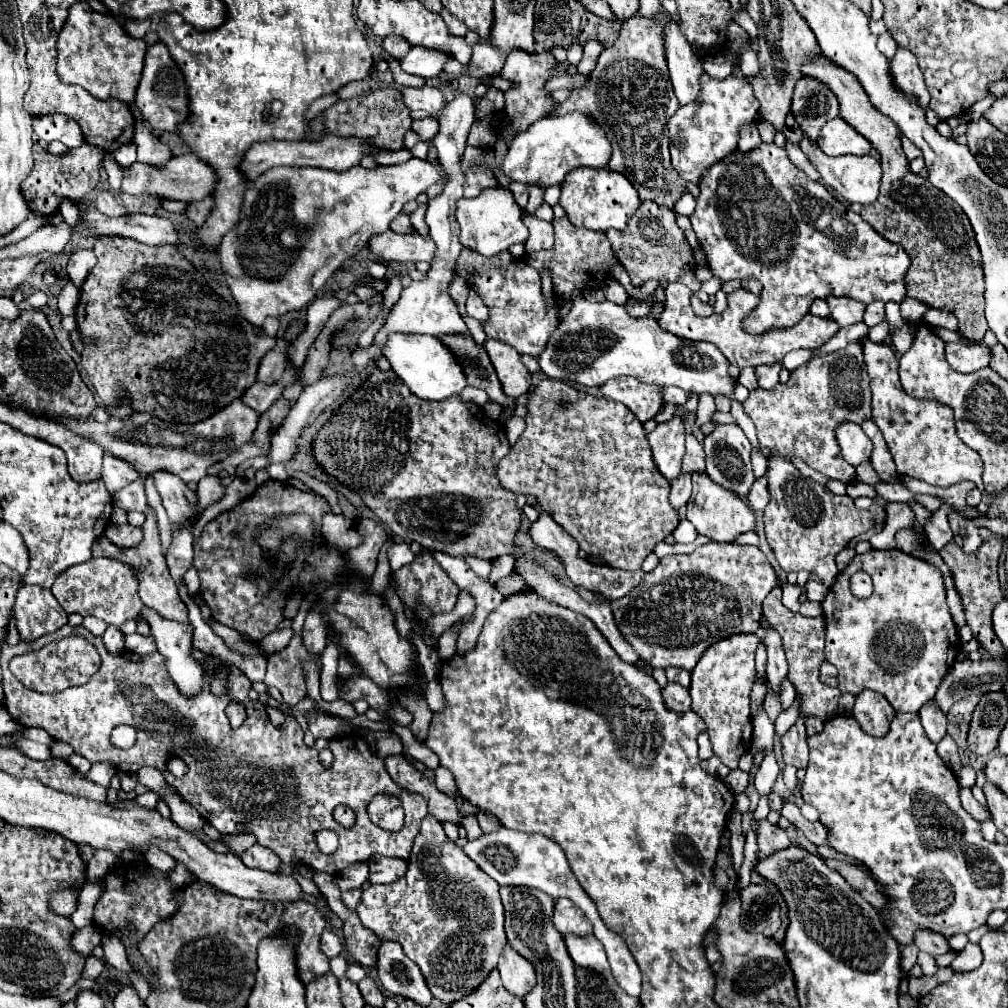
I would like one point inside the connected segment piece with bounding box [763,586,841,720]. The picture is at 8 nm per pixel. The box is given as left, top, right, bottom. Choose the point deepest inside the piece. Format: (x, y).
(803, 638)

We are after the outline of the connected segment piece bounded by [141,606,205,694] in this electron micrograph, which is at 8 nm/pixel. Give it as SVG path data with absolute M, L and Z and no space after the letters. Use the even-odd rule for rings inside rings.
M147 606L141 610L141 618L149 624L159 652L167 658L171 678L177 682L179 690L183 694L195 694L201 690L201 678L205 670L201 670L201 664L195 658L191 658L191 624L161 618Z

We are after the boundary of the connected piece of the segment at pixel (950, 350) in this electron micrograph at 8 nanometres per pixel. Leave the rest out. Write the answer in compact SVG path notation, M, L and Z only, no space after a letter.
M959 342L945 344L947 362L959 372L977 372L989 364L989 346L967 346Z

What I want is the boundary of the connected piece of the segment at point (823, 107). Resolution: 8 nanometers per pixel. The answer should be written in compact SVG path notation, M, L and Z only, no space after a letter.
M803 76L795 86L791 112L809 138L817 140L821 126L839 116L839 102L827 84L817 78Z

